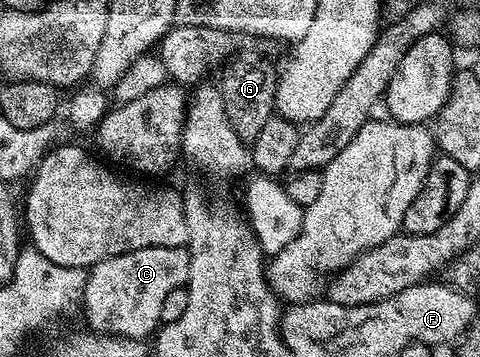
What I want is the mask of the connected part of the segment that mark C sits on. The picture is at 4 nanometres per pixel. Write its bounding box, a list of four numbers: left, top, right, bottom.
[82,247,190,341]

